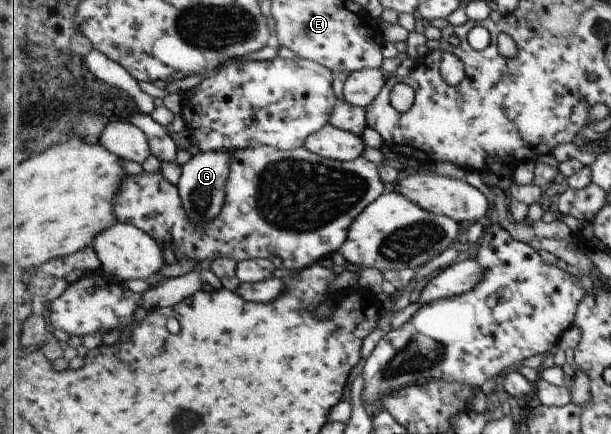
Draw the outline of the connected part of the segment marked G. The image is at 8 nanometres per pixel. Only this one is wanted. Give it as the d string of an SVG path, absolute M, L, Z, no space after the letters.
M231 150L200 151L181 166L182 172L177 183L179 199L194 226L205 226L221 214L223 204L226 203L232 158Z

